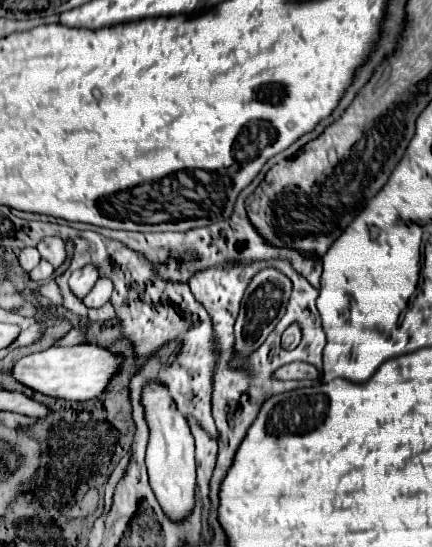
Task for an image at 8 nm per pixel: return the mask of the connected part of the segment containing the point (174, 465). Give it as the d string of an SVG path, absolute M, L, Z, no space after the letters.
M153 382L143 390L145 418L149 424L149 446L147 446L147 470L149 484L161 504L165 516L173 522L183 522L195 508L195 444L187 420L175 408L171 394L165 386Z

